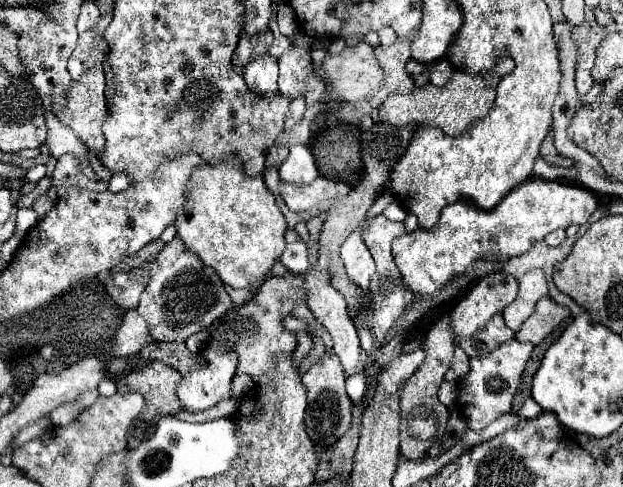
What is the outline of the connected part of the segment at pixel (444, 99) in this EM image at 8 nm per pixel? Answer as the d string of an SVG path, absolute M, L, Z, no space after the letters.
M499 57L495 67L483 75L461 75L461 71L453 73L451 81L443 87L435 87L431 83L417 87L407 95L391 95L379 109L379 119L389 125L407 127L407 125L431 125L439 127L445 135L461 135L473 121L485 117L495 101L495 89L499 81L511 73L515 67L511 57Z

